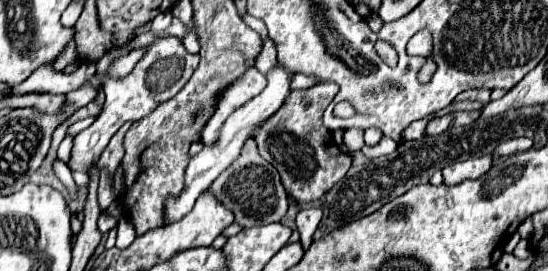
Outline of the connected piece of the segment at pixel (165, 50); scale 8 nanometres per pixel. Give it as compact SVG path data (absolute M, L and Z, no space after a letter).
M164 36L164 38L158 38L154 48L148 50L148 54L138 62L138 66L130 72L130 76L122 78L122 80L112 80L108 74L106 74L106 68L109 68L110 62L121 58L123 53L117 50L117 46L113 46L96 62L96 70L100 72L106 79L106 86L104 86L104 94L106 94L106 100L104 100L104 106L102 106L102 112L100 116L96 118L96 122L82 130L76 138L74 138L74 148L72 148L72 158L70 158L70 168L74 170L82 170L82 172L88 172L94 162L100 158L102 150L106 148L108 140L116 134L116 130L132 120L142 120L146 118L152 110L156 110L156 106L160 106L162 102L174 98L182 88L184 84L190 80L192 72L196 70L198 62L200 62L200 56L198 54L190 54L182 40L180 38L174 38L174 36Z

